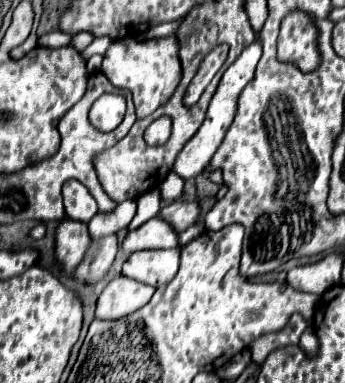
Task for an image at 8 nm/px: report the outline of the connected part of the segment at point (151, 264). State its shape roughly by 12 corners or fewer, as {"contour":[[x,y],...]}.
{"contour":[[180,249],[136,251],[122,274],[166,285],[178,271]]}

